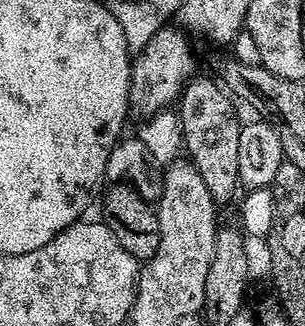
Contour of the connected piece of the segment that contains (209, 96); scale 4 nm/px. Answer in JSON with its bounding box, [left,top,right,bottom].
[178,78,242,207]

